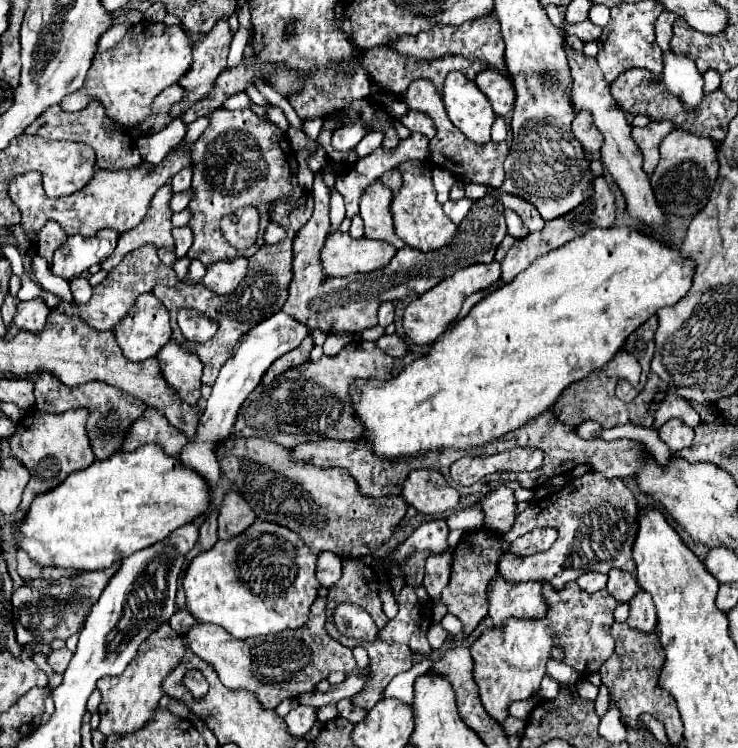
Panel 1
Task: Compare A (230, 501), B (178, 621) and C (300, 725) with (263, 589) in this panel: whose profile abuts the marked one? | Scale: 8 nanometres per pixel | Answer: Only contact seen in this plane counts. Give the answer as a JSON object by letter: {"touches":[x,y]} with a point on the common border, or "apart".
{"A":{"touches":[239,533]},"B":{"touches":[191,615]},"C":"apart"}

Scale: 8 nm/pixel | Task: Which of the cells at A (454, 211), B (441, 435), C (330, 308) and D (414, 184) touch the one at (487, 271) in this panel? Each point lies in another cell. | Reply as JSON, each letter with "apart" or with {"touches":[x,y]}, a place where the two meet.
{"A":"apart","B":{"touches":[441,334]},"C":{"touches":[455,273]},"D":"apart"}

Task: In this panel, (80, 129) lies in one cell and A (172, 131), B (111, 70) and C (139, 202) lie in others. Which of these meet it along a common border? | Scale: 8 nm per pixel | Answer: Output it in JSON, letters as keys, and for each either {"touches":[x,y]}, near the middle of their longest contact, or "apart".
{"A":{"touches":[138,150]},"B":{"touches":[87,105]},"C":{"touches":[118,169]}}

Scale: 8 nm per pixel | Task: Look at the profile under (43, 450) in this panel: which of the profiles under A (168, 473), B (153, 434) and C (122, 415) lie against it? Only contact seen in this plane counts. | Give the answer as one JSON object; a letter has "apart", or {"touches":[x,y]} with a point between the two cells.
{"A":{"touches":[59,483]},"B":"apart","C":{"touches":[86,424]}}

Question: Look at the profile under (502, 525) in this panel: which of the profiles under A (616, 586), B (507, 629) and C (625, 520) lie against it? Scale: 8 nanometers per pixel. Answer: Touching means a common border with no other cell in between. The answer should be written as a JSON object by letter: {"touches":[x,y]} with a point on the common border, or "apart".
{"A":"apart","B":"apart","C":{"touches":[510,528]}}

